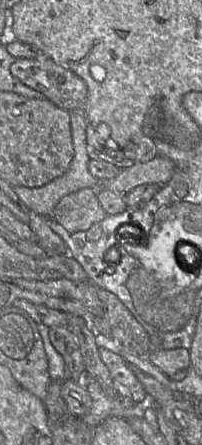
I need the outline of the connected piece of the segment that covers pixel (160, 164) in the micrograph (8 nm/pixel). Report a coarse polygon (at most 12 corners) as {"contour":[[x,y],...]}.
{"contour":[[157,155],[123,169],[99,188],[126,194],[142,184],[165,184],[174,163]]}

